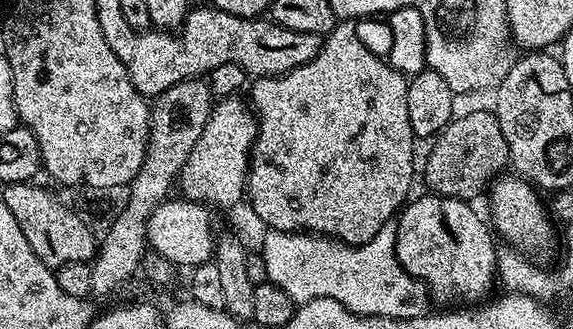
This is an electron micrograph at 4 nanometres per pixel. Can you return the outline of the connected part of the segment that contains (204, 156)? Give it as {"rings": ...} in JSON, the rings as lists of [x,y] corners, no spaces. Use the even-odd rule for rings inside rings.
{"rings":[[[245,98],[217,100],[208,117],[208,125],[204,125],[204,133],[200,133],[200,141],[196,141],[178,176],[177,186],[182,187],[181,194],[194,203],[214,209],[234,207],[241,199],[243,202],[246,177],[250,174],[250,152],[254,150],[257,136],[258,120]]]}

